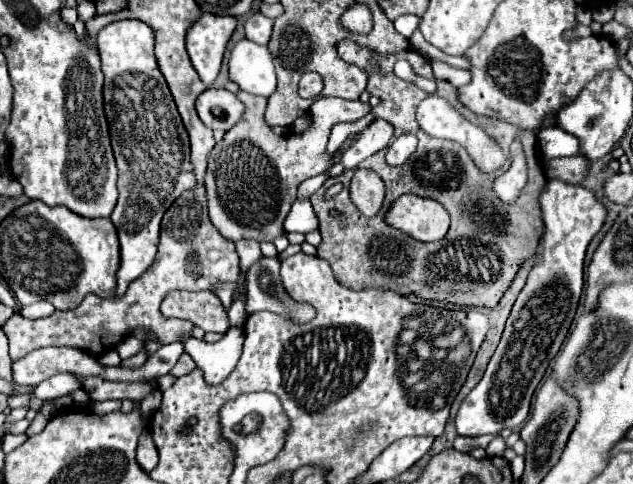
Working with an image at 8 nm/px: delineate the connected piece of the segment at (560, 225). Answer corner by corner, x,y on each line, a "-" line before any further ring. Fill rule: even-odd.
548,180
540,196
544,242
540,262
528,272
526,284
520,290
508,316
504,334
488,368
476,388
464,398
456,414
456,432
460,436
498,434
504,428
524,424
532,394
542,380
550,360
558,354
574,320
584,284
584,256
590,238
600,230
606,210
596,202
594,194
582,186
570,186
558,180

